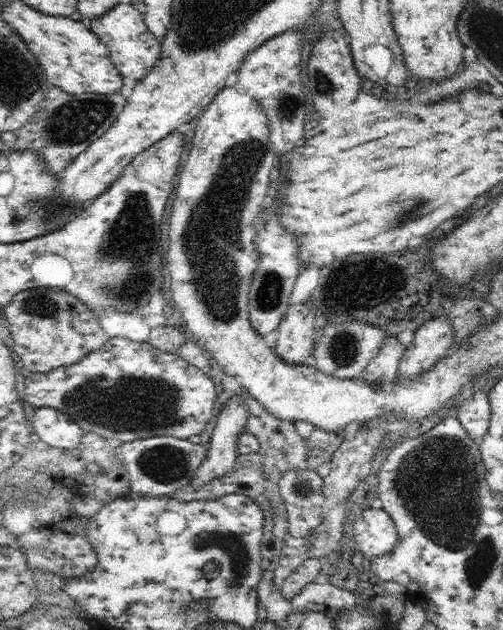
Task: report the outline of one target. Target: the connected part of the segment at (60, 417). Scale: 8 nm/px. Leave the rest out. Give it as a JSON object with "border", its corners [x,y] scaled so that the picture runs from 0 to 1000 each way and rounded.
{"border":[[[99,646],[74,648],[64,662],[64,675],[85,702],[123,714],[153,711],[169,689],[157,673],[129,656]]]}

